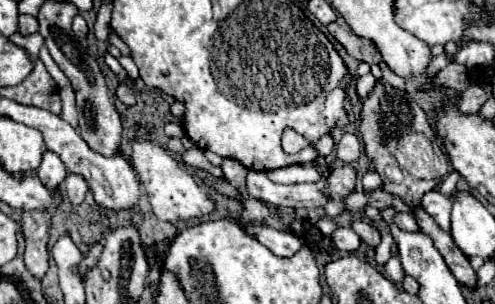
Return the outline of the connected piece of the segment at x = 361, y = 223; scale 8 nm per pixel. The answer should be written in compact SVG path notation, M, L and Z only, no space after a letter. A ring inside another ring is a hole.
M356 217L356 219L352 219L352 231L368 245L368 247L372 247L372 249L376 249L378 245L380 245L380 231L376 229L376 227L372 227L370 223L366 223L364 219L360 219L360 217Z

